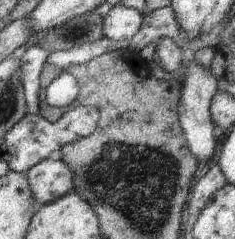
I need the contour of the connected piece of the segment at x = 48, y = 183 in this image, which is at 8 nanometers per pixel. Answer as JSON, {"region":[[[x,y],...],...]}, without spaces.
{"region":[[[59,157],[38,164],[27,173],[38,203],[46,205],[75,191],[75,171]]]}

